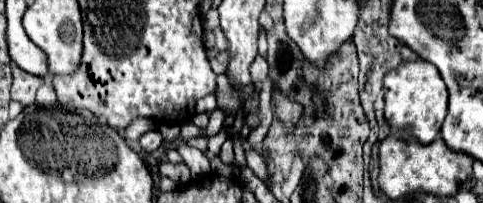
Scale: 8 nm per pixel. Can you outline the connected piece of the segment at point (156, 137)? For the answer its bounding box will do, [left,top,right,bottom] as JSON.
[140,129,164,153]

